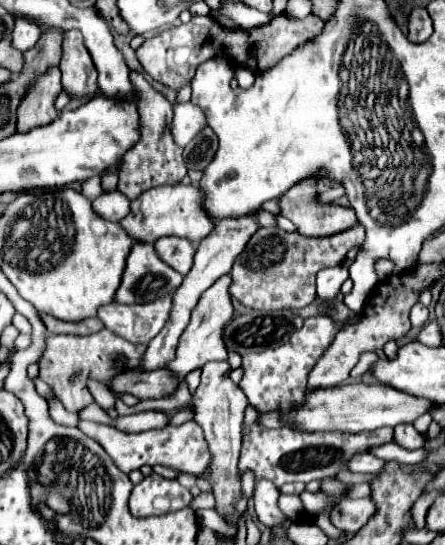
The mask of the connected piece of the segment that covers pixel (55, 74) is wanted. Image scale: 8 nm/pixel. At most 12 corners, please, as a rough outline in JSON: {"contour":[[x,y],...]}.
{"contour":[[57,66],[41,74],[17,108],[17,132],[57,118]]}

